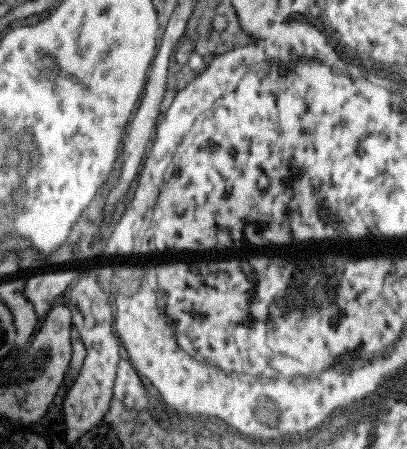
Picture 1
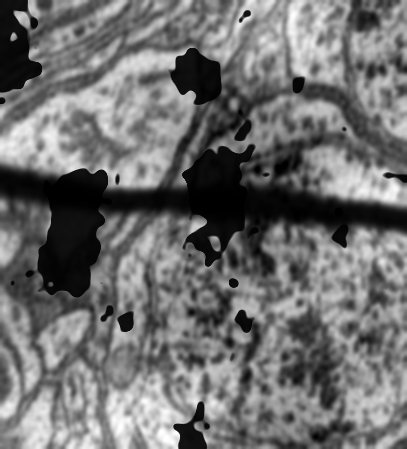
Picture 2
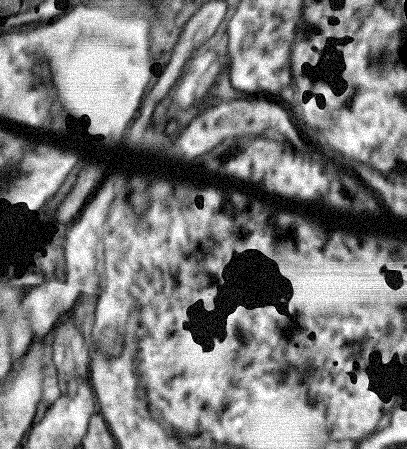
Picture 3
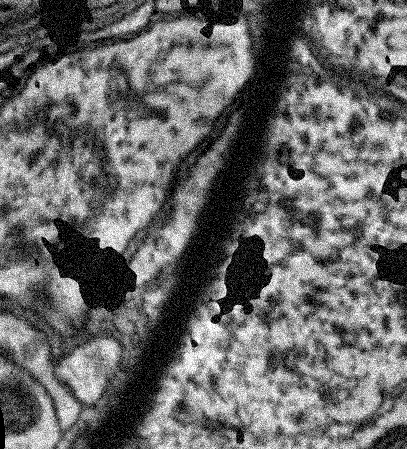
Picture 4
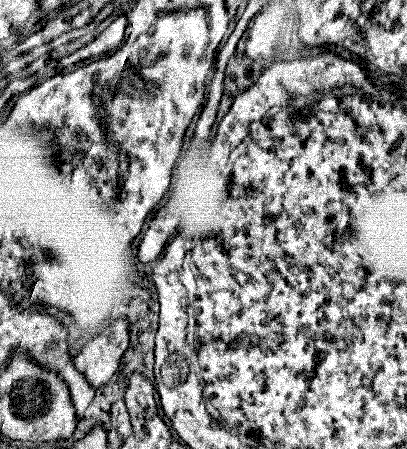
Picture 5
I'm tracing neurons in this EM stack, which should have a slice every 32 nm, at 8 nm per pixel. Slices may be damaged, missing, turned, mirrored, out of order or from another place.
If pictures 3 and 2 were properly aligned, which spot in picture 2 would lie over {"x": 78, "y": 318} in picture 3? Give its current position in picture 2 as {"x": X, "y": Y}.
{"x": 87, "y": 353}

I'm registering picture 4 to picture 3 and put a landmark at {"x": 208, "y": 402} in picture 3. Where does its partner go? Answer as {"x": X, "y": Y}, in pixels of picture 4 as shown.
{"x": 194, "y": 377}

